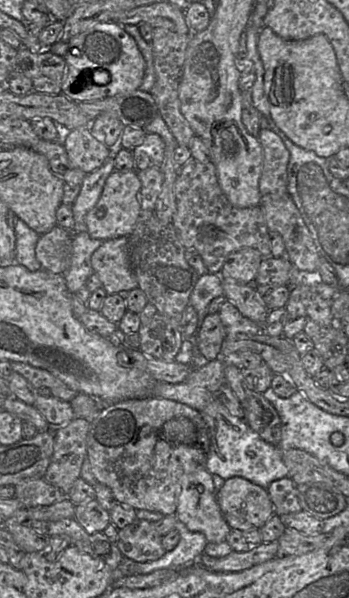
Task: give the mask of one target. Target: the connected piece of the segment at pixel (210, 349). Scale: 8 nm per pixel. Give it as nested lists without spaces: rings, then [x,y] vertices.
[[[216,312],[206,315],[193,337],[193,344],[206,360],[212,361],[218,357],[224,338],[225,330]]]

